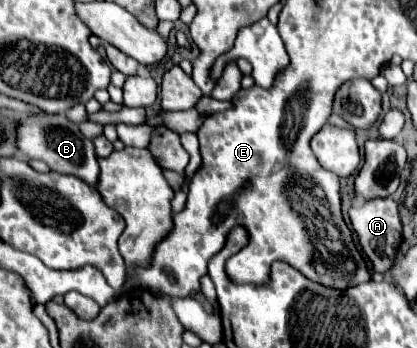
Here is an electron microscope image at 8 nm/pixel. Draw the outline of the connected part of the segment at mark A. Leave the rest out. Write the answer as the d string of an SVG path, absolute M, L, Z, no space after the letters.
M389 196L389 198L367 200L365 204L353 206L349 210L349 220L351 220L353 230L357 232L363 254L373 264L373 272L387 272L393 266L397 248L401 244L401 238L399 238L399 212L397 212L395 200Z

